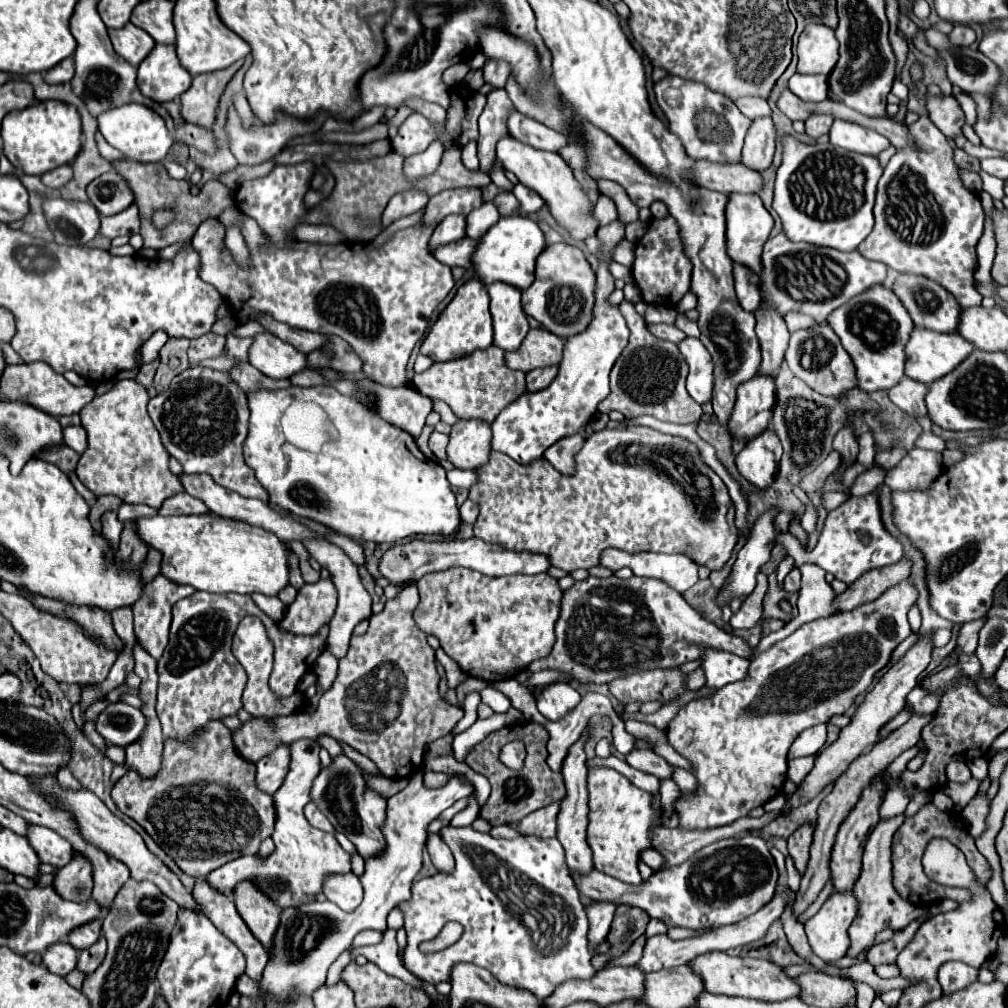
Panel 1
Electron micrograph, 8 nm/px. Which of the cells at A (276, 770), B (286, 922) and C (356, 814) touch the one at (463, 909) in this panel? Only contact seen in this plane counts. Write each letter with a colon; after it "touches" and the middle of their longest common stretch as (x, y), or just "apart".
A: apart
B: touches (410, 895)
C: apart

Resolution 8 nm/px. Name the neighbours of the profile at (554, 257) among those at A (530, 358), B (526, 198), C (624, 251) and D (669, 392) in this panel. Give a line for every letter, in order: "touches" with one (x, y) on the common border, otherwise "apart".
A: touches (553, 332)
B: apart
C: apart
D: apart

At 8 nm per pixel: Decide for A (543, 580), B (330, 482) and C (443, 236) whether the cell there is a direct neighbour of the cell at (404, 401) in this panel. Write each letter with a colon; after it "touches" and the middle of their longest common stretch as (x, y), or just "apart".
A: apart
B: touches (396, 426)
C: apart

